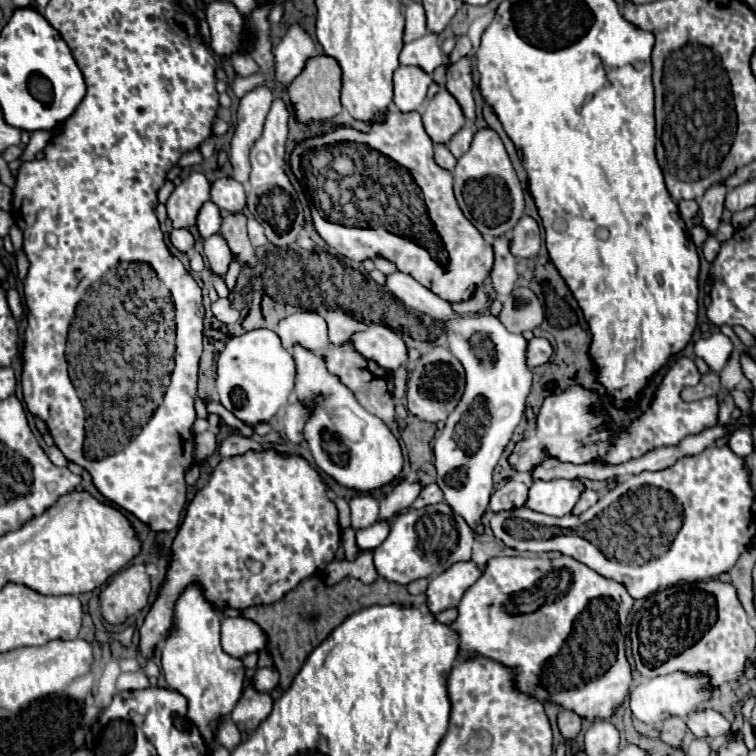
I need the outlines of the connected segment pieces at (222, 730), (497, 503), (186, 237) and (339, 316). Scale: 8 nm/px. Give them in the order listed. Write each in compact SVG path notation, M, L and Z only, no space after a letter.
M225 719L225 721L219 725L219 729L217 729L217 733L215 733L215 739L217 739L219 745L223 745L223 747L227 747L227 749L231 751L231 749L235 749L235 747L241 743L243 735L241 735L241 731L237 729L237 725L235 725L231 719Z
M507 481L505 485L501 485L493 495L491 495L491 511L505 511L505 509L513 509L513 507L523 507L527 501L527 483L523 481Z
M173 229L171 231L171 243L175 249L179 249L181 253L187 253L193 247L193 235L187 229Z
M341 309L327 311L325 321L327 321L327 327L329 327L329 339L335 345L349 341L349 337L353 333L359 333L361 329L367 329L367 325L363 321L357 321L351 313L345 313Z

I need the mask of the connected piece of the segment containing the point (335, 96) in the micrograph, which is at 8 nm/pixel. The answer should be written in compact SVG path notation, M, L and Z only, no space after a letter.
M317 55L311 57L303 71L293 79L293 83L289 85L289 97L291 103L297 109L297 119L299 121L317 121L317 119L331 119L335 115L339 115L341 111L341 101L339 101L339 91L341 91L341 67L337 65L337 61L329 55Z

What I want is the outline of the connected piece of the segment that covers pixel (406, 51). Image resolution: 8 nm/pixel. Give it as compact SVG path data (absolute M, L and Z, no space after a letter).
M427 33L425 37L419 37L417 41L405 43L399 55L401 65L417 65L425 69L427 73L433 73L435 67L443 63L443 55L439 49L439 35Z

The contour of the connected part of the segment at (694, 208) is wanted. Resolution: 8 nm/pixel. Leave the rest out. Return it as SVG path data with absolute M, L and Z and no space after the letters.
M677 201L677 209L679 209L681 217L685 221L689 221L689 219L693 219L697 215L699 205L697 205L697 201Z

